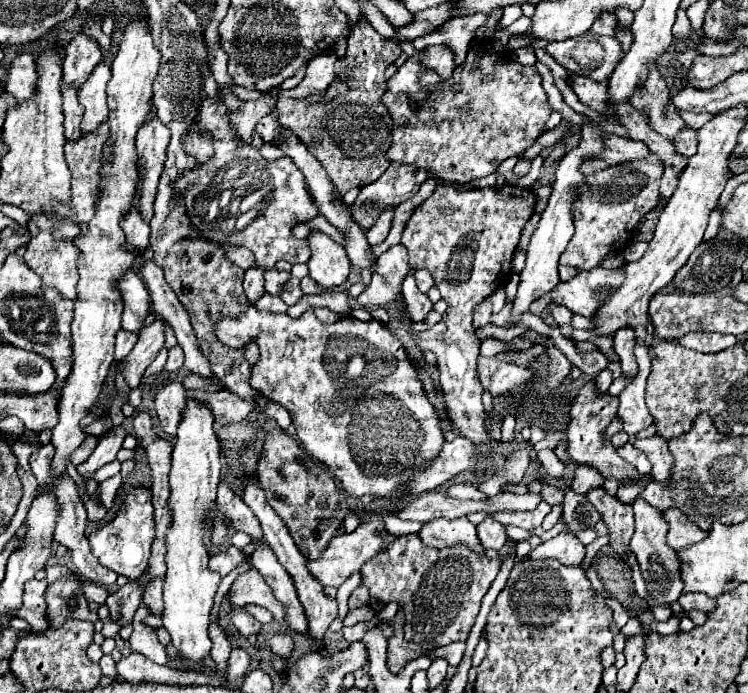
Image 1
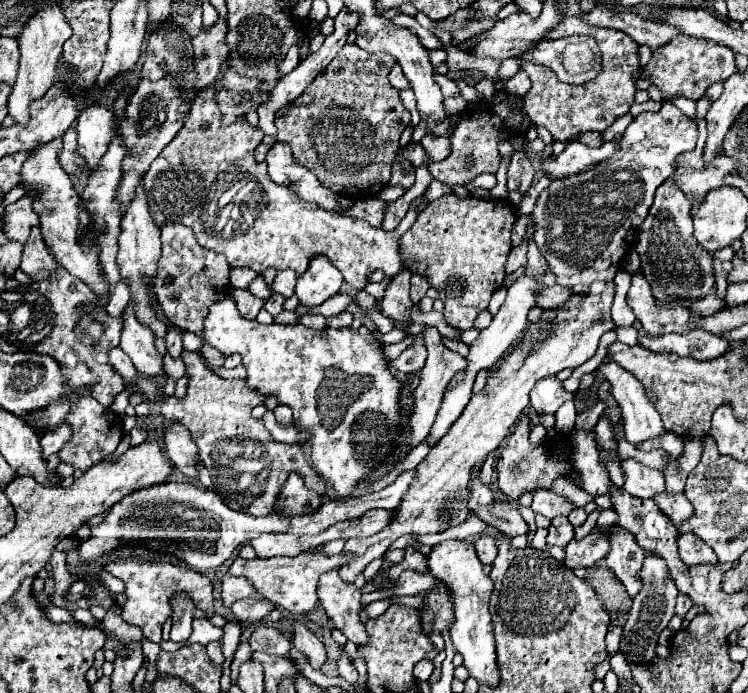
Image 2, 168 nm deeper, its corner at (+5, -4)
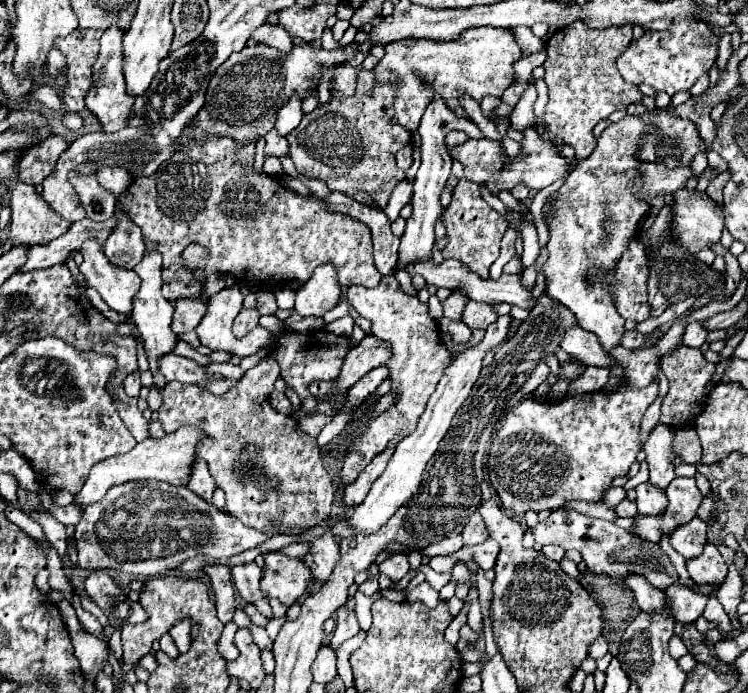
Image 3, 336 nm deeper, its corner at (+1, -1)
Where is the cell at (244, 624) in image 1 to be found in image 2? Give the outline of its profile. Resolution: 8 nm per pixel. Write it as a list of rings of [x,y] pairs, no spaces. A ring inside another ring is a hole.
[[[247,598],[247,600],[241,600],[241,602],[235,602],[231,606],[231,612],[235,616],[235,620],[243,626],[249,626],[249,624],[257,624],[267,612],[271,612],[275,606],[265,600],[265,598]]]

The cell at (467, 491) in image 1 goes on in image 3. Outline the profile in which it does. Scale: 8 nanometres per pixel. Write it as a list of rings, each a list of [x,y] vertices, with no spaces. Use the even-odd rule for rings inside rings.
[[[553,511],[547,517],[547,521],[539,523],[533,529],[533,535],[539,545],[551,543],[563,547],[563,551],[571,551],[571,549],[579,551],[587,569],[597,575],[609,575],[613,579],[625,579],[625,575],[633,575],[633,573],[645,575],[645,579],[649,579],[649,583],[653,583],[653,587],[661,591],[665,591],[669,585],[677,583],[679,579],[669,557],[657,545],[637,539],[633,533],[617,527],[615,523],[593,519],[577,511]]]

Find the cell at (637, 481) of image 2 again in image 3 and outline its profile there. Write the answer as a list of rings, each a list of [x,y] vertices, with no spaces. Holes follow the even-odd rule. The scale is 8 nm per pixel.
[[[649,481],[635,487],[637,491],[637,513],[639,515],[661,515],[667,509],[667,497],[665,491],[659,487],[653,487]]]

